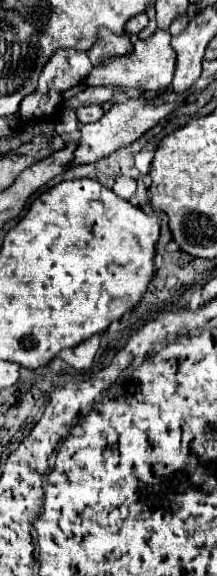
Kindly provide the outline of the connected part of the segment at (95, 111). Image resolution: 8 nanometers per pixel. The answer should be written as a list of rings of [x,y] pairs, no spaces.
[[[89,105],[89,107],[81,107],[81,109],[77,109],[77,119],[79,119],[79,123],[95,123],[97,119],[101,119],[101,115],[103,115],[105,111],[103,111],[103,107],[101,105]]]

